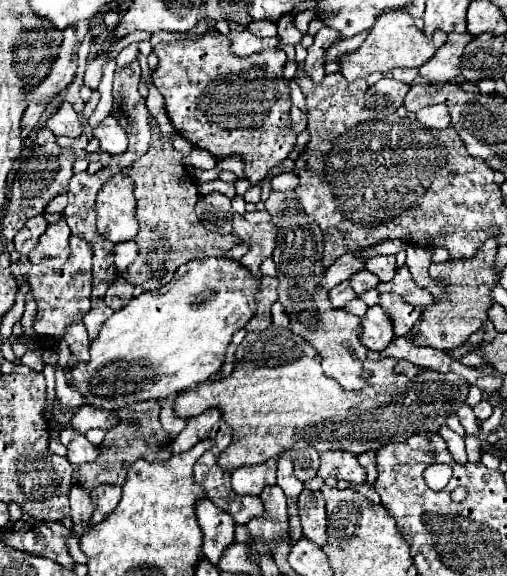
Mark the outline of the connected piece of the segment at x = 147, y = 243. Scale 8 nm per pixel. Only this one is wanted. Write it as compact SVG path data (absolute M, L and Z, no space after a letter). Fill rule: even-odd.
M152 117L150 123L152 143L146 155L142 155L128 173L134 183L134 197L138 201L136 219L140 231L136 235L136 241L140 243L140 253L136 261L128 265L126 277L132 285L140 285L144 291L162 287L166 281L172 279L174 271L182 263L210 255L226 255L226 251L238 243L234 235L210 232L198 223L198 217L194 213L194 205L198 201L196 183L182 167L182 155L174 151L172 139L160 139Z

